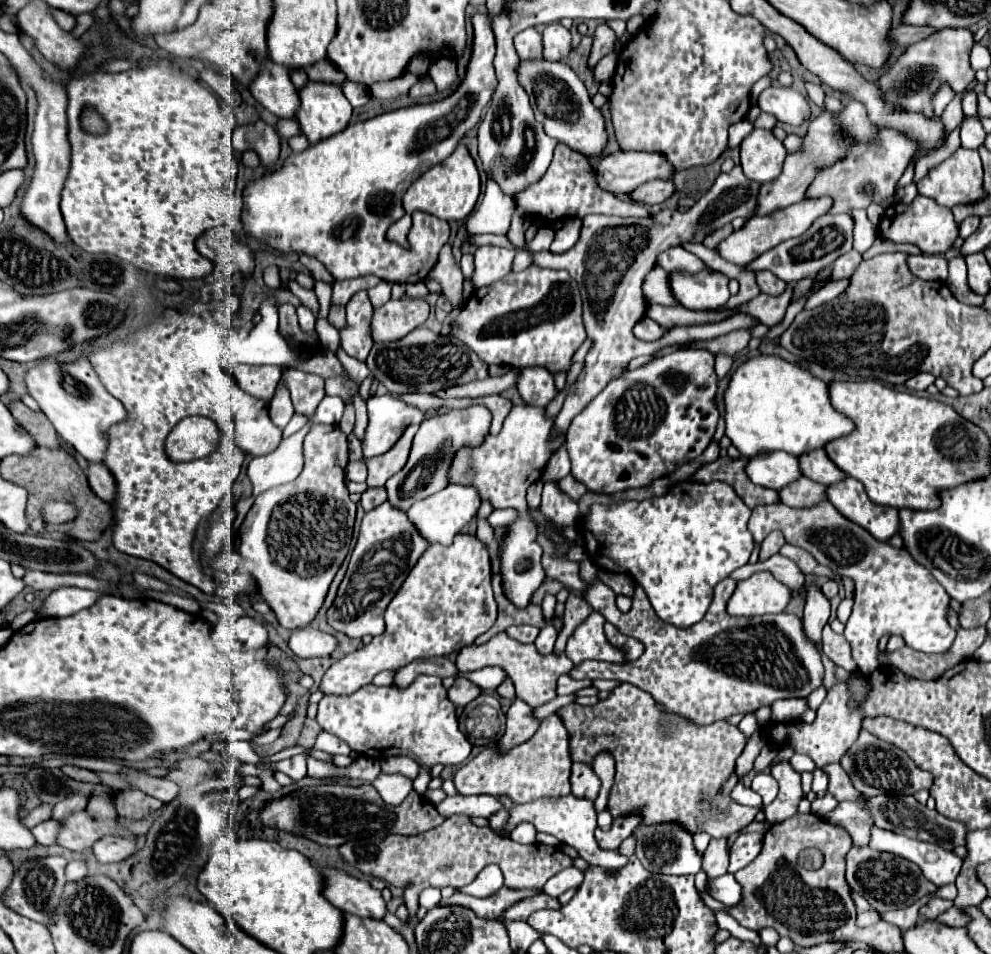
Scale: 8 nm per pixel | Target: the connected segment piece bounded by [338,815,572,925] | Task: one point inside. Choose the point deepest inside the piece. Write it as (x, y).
(453, 853)

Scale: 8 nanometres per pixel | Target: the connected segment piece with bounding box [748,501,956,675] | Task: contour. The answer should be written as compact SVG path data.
M826 501L810 509L794 509L784 503L762 505L752 511L748 527L756 543L778 529L790 545L806 549L820 565L854 579L854 607L844 637L864 675L876 669L876 645L884 635L900 635L908 647L924 653L944 653L952 645L956 631L948 625L950 595L946 595L942 585L926 571L926 567L914 563L906 549L876 541L866 529L840 515L832 503Z

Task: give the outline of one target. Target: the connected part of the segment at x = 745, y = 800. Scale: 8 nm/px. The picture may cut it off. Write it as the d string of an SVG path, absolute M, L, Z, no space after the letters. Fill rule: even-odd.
M738 783L738 785L732 789L730 797L732 797L736 803L740 803L740 805L752 805L752 807L762 805L760 795L758 795L758 793L754 793L750 787L744 787L742 783Z

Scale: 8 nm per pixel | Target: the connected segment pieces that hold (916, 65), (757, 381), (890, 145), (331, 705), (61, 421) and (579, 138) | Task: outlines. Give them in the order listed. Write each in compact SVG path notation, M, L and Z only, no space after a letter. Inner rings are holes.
M944 29L926 41L910 45L908 51L892 67L886 67L884 75L878 81L886 99L910 111L932 115L934 109L930 103L930 95L940 81L948 81L956 93L964 91L966 85L974 81L974 71L970 69L968 63L972 45L974 45L974 37L970 29Z
M760 355L742 363L732 375L732 381L724 393L724 401L726 401L726 435L730 437L732 445L748 459L770 451L786 451L800 457L802 453L822 449L826 447L826 443L850 435L854 431L854 421L832 407L828 385L822 379L776 355Z
M882 127L878 129L878 139L874 139L874 143L866 143L866 147L854 147L846 159L838 159L838 163L834 163L834 167L826 167L826 171L818 171L804 197L818 199L818 195L830 195L830 199L834 199L834 207L828 211L830 215L866 209L870 203L884 205L896 193L896 185L916 151L918 145L906 135Z
M420 675L406 689L364 685L344 701L338 697L322 697L318 705L318 725L340 737L356 753L368 757L406 755L422 765L460 765L470 755L470 741L458 729L456 707L448 701L442 679Z
M52 359L38 361L26 373L28 393L38 401L60 439L72 445L88 463L104 463L108 451L108 431L112 425L128 417L126 409L118 399L104 391L98 373L90 367L88 359L76 363L56 363Z
M546 59L520 61L518 77L530 97L530 105L534 109L536 121L540 121L544 125L544 131L550 137L558 139L560 143L572 147L574 151L578 151L586 157L596 157L596 155L604 153L604 149L608 145L604 115L598 107L592 105L584 83L566 63L552 63Z

